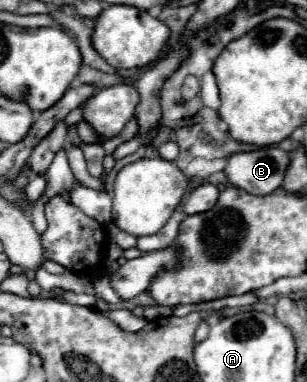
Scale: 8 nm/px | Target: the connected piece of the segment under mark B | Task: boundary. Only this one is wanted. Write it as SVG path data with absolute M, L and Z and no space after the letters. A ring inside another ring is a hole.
M264 146L250 152L228 154L226 160L224 174L232 186L264 196L282 186L290 164L290 152L276 146Z

